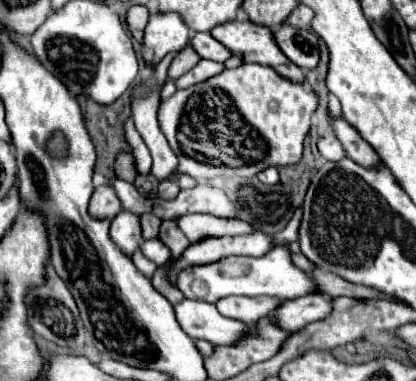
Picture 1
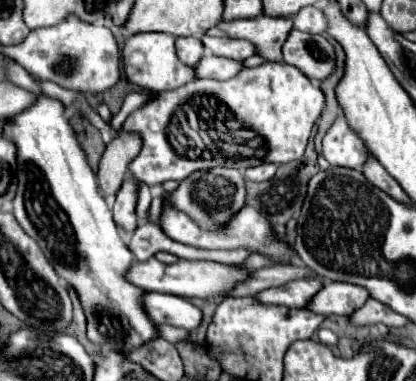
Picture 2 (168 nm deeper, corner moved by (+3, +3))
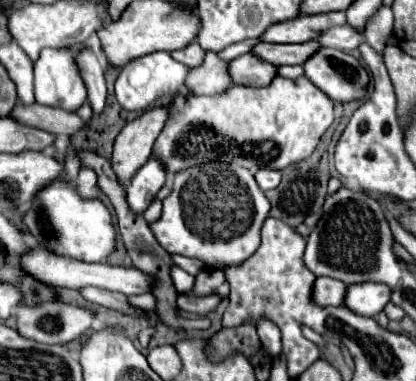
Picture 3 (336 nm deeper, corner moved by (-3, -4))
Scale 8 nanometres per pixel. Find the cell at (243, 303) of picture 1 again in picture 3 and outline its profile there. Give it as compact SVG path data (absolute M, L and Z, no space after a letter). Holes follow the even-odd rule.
M318 277L312 287L312 303L318 307L336 307L344 301L346 285L332 277Z

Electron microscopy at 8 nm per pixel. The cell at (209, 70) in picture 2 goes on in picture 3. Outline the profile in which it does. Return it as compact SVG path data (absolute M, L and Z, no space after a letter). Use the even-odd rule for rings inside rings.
M246 53L230 61L228 75L230 75L230 81L236 85L264 87L272 81L272 77L276 77L276 67Z

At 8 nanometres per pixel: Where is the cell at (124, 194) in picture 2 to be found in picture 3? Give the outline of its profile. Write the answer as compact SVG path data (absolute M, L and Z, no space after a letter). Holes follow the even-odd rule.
M152 155L144 167L138 169L138 173L132 177L130 187L126 189L126 201L128 207L136 213L142 215L148 205L154 201L156 193L166 181L166 171L164 165Z

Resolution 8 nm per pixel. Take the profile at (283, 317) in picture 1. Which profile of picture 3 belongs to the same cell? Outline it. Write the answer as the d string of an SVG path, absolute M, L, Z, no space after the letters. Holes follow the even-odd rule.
M358 283L346 289L344 305L364 317L376 317L390 301L390 291L382 283Z

